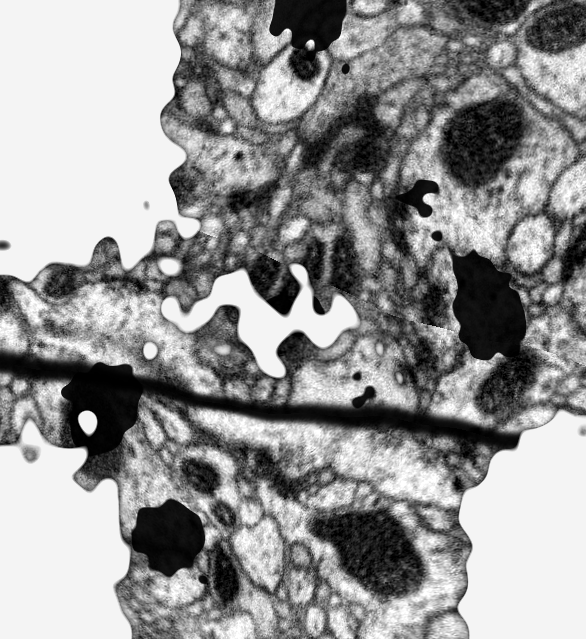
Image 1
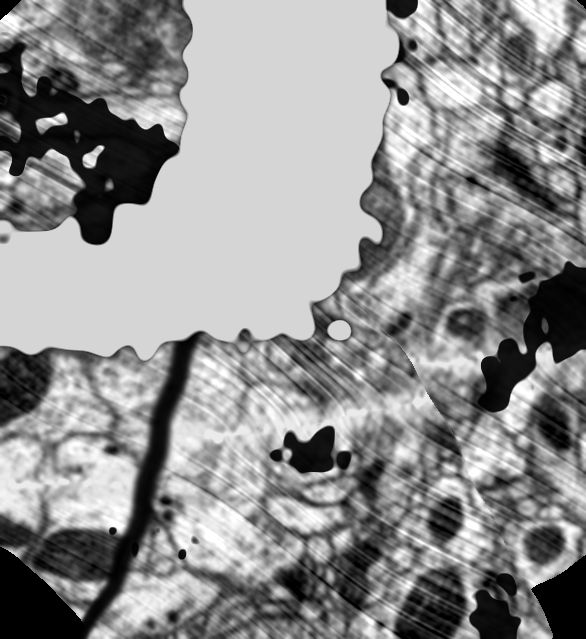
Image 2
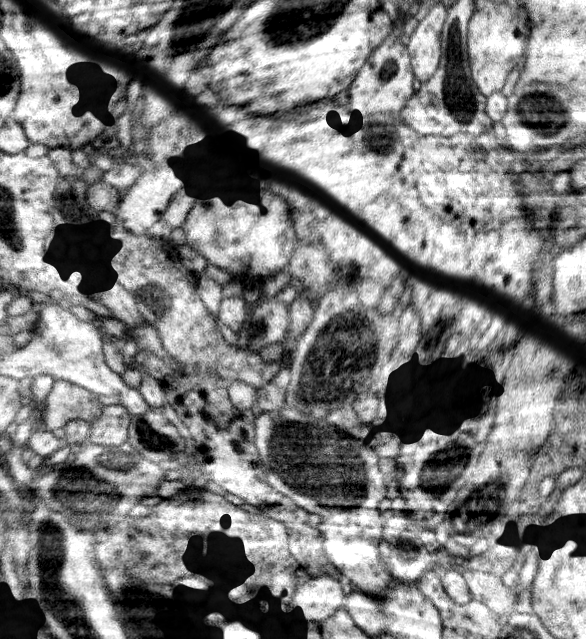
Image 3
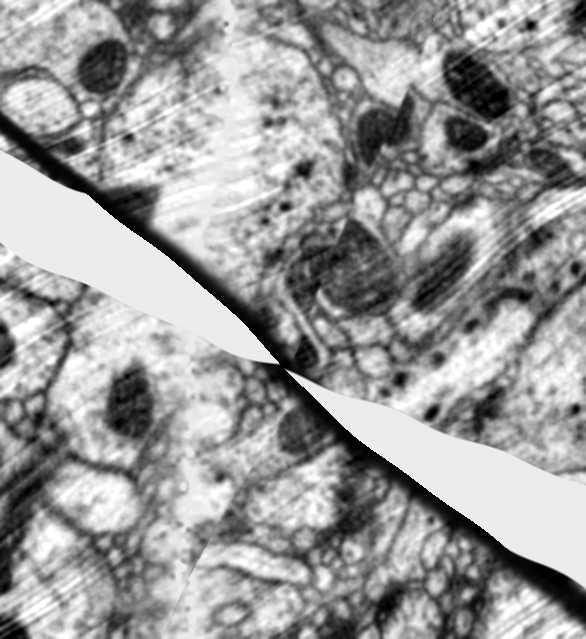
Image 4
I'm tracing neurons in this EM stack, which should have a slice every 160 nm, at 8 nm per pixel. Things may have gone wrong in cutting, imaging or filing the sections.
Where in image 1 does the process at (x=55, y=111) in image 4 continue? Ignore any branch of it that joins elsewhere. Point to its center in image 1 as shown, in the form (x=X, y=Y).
(x=585, y=49)

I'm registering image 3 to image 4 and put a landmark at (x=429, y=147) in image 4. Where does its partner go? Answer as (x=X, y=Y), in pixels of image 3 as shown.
(x=434, y=448)

